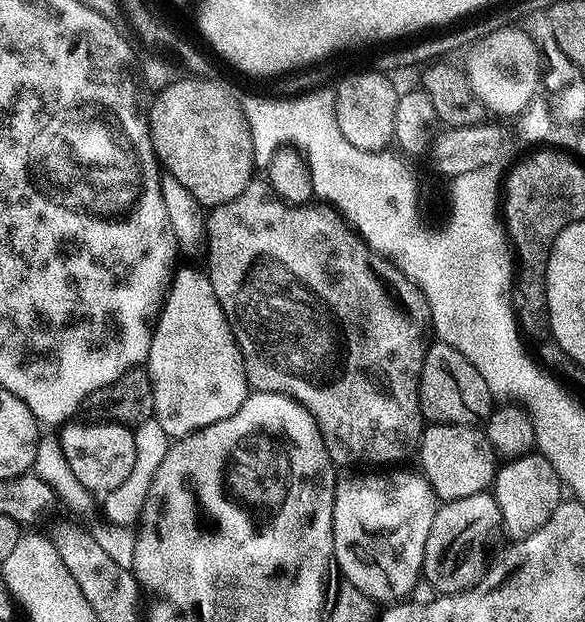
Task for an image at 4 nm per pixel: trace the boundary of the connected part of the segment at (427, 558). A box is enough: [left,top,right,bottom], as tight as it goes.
[422,492,503,595]

